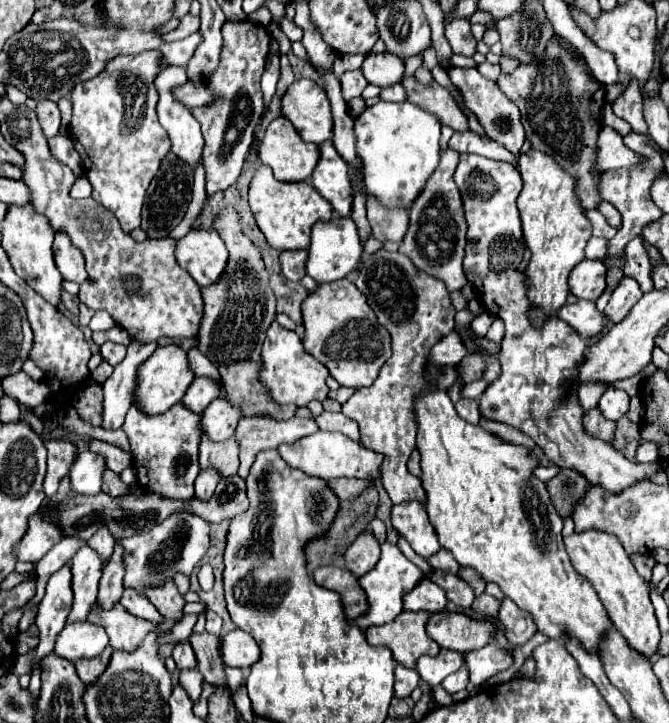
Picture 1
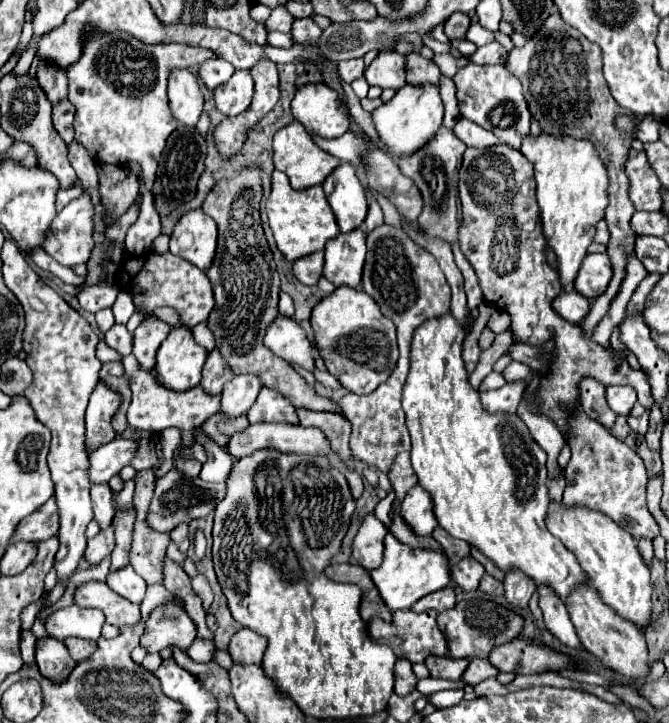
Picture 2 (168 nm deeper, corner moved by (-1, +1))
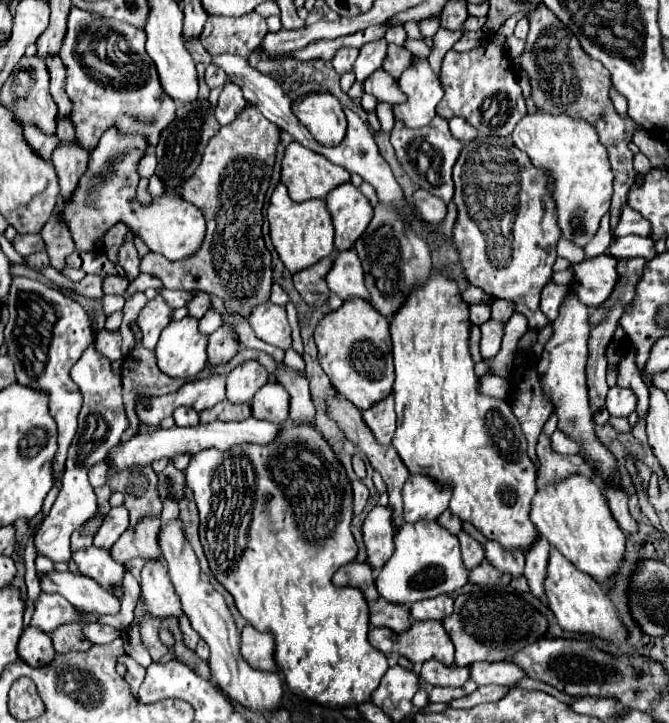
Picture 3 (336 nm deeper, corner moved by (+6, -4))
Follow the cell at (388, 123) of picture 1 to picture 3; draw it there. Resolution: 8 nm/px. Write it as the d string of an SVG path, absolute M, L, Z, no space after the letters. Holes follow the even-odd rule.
M413 57L413 63L403 71L401 75L401 91L405 91L407 95L407 101L393 107L393 113L395 113L395 119L401 119L407 127L425 127L431 123L431 119L435 117L435 107L437 103L441 101L443 97L443 87L441 87L441 77L431 69L429 61L427 59L419 59L419 57Z

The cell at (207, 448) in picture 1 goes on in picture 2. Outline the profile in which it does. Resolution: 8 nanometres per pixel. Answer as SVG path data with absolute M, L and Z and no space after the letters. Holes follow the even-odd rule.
M214 414L212 418L208 418L208 422L204 422L202 432L204 432L204 436L212 438L218 446L226 448L232 434L242 432L246 428L248 428L246 418L224 418L222 414Z

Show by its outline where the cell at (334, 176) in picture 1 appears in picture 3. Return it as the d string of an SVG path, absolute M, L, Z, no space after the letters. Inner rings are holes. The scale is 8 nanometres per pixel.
M343 183L329 193L327 207L335 225L337 251L353 249L355 241L373 219L373 207L369 199L351 183Z

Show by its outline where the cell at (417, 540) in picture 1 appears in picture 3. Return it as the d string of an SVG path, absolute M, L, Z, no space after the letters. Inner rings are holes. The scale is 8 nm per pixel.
M409 475L403 487L403 519L415 523L417 519L437 519L451 499L451 487L437 483L429 475Z

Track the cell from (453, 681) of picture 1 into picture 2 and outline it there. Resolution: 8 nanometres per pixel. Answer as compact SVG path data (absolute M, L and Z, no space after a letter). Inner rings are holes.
M472 658L466 672L462 674L462 682L468 684L468 686L476 686L478 682L482 682L484 678L490 678L490 676L496 676L498 670L488 662L488 660L482 660L482 658Z

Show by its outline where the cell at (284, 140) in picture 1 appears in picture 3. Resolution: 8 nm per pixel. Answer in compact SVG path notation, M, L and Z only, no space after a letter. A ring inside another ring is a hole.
M293 141L287 149L285 149L285 157L283 157L283 171L281 171L281 181L287 185L289 195L293 201L301 203L307 199L325 199L335 187L349 183L351 173L345 171L345 167L339 167L335 163L331 163L329 159L325 159L323 155L303 147L301 143Z

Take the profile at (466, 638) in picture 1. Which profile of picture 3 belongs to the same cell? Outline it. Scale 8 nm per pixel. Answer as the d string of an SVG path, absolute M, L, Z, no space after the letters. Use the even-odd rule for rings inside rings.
M489 589L465 593L455 599L455 611L443 621L447 635L455 645L455 665L469 667L475 661L505 661L525 645L547 633L547 617L527 603L519 593Z

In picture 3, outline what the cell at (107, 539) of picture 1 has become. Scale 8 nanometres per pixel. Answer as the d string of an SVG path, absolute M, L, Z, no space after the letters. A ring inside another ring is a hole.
M105 461L95 463L95 465L89 469L89 481L91 481L93 487L105 485L105 481L107 481L107 463L105 463Z

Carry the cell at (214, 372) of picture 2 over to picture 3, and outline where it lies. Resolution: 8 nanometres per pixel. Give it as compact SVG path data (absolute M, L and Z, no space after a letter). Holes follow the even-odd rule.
M221 325L217 331L213 331L213 335L209 335L209 363L213 365L221 365L227 363L235 353L239 351L239 343L233 337L233 331L225 325Z

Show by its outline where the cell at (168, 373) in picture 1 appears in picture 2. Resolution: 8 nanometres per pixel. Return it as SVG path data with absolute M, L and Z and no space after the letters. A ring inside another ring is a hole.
M174 328L158 348L154 378L168 390L186 392L200 382L204 362L204 348L194 342L192 332L188 328Z

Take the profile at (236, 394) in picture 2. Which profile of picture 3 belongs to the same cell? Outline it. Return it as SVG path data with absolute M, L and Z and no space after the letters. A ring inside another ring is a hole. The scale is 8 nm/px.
M245 361L227 375L227 399L247 403L269 381L269 371L259 361Z

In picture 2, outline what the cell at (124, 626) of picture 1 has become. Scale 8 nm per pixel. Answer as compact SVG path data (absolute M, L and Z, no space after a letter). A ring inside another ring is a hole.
M88 582L82 584L74 600L80 608L98 608L104 612L106 622L122 628L122 626L136 626L142 616L140 616L140 606L128 602L126 598L120 598L116 592L108 588L106 582Z

